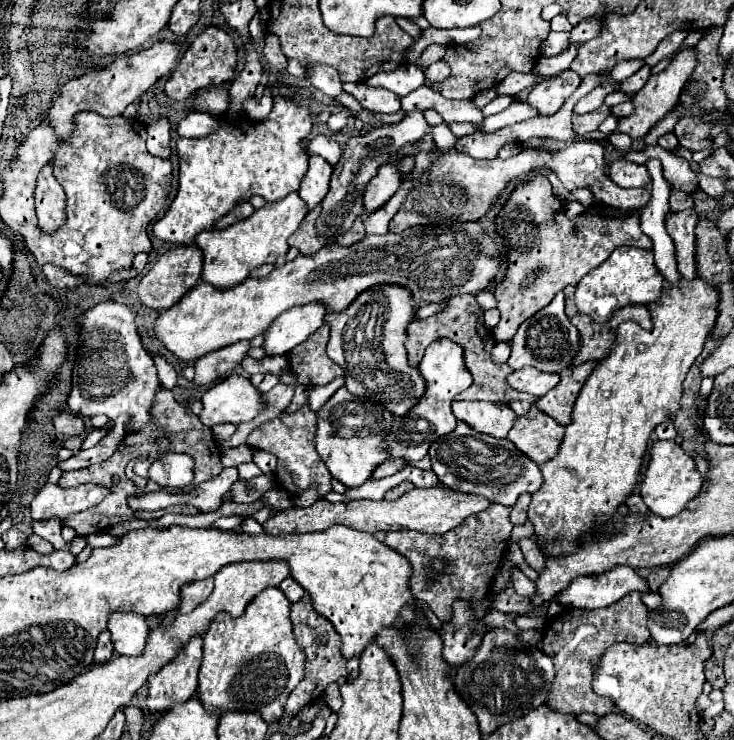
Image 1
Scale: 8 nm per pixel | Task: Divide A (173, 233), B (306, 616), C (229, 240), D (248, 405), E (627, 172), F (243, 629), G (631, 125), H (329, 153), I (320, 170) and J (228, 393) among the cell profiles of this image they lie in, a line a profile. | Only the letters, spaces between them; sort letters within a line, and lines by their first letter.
A
B
C
D J
E
F
G
H
I

